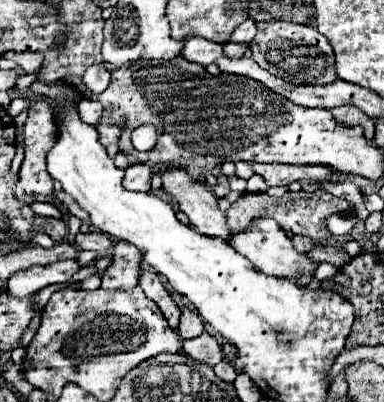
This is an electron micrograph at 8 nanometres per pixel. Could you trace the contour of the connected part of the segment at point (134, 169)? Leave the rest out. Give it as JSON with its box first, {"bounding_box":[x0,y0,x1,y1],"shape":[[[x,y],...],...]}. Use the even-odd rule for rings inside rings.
{"bounding_box":[124,164,152,192],"shape":[[[132,164],[126,168],[126,176],[124,176],[126,190],[148,192],[150,182],[152,182],[152,168],[148,164]]]}

